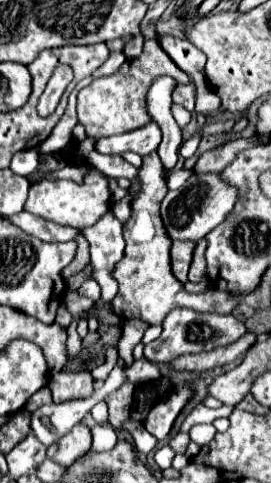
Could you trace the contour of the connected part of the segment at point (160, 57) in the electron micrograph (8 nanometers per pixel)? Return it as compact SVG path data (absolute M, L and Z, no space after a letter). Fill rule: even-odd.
M156 39L144 41L144 51L138 59L126 61L116 75L96 79L78 93L78 119L86 127L86 133L90 137L110 137L140 129L146 123L150 123L152 117L148 115L146 109L146 95L148 95L148 87L160 75L168 75L180 83L192 81L190 75L184 73L180 67L176 67L176 63L160 49Z

